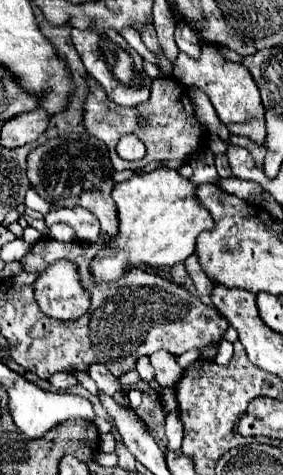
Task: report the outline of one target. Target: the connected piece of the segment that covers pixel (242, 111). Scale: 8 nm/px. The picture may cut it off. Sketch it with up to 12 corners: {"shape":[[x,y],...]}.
{"shape":[[202,42],[173,75],[206,92],[230,134],[264,146],[264,108],[242,64]]}

